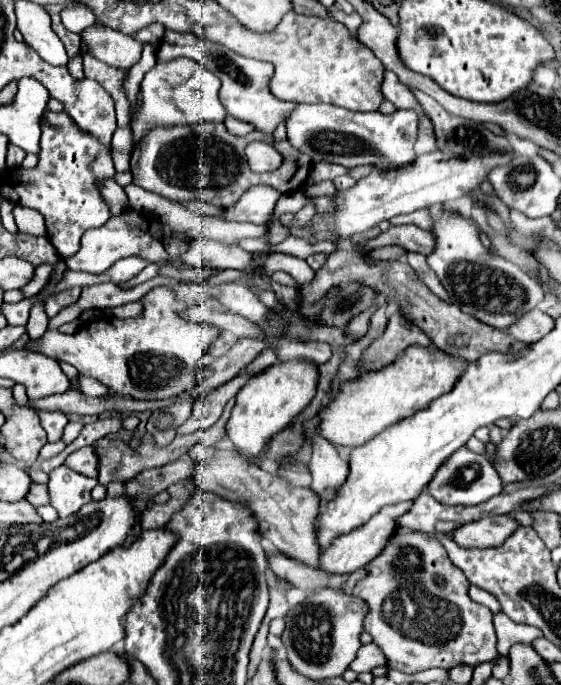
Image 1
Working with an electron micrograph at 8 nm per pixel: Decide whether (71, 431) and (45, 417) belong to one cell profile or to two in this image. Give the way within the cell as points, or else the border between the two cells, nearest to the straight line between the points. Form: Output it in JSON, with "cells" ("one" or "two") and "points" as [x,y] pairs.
{"cells":"two","points":[[61,441],[64,428],[67,426],[71,418]]}

